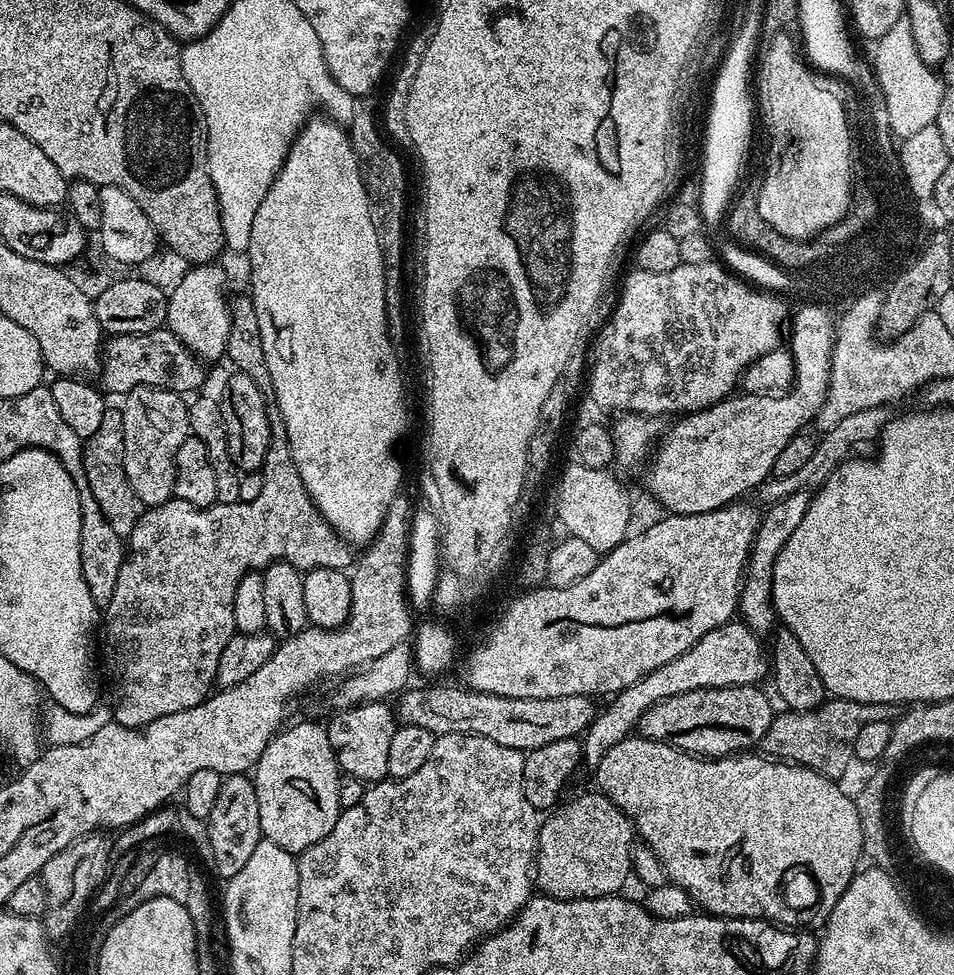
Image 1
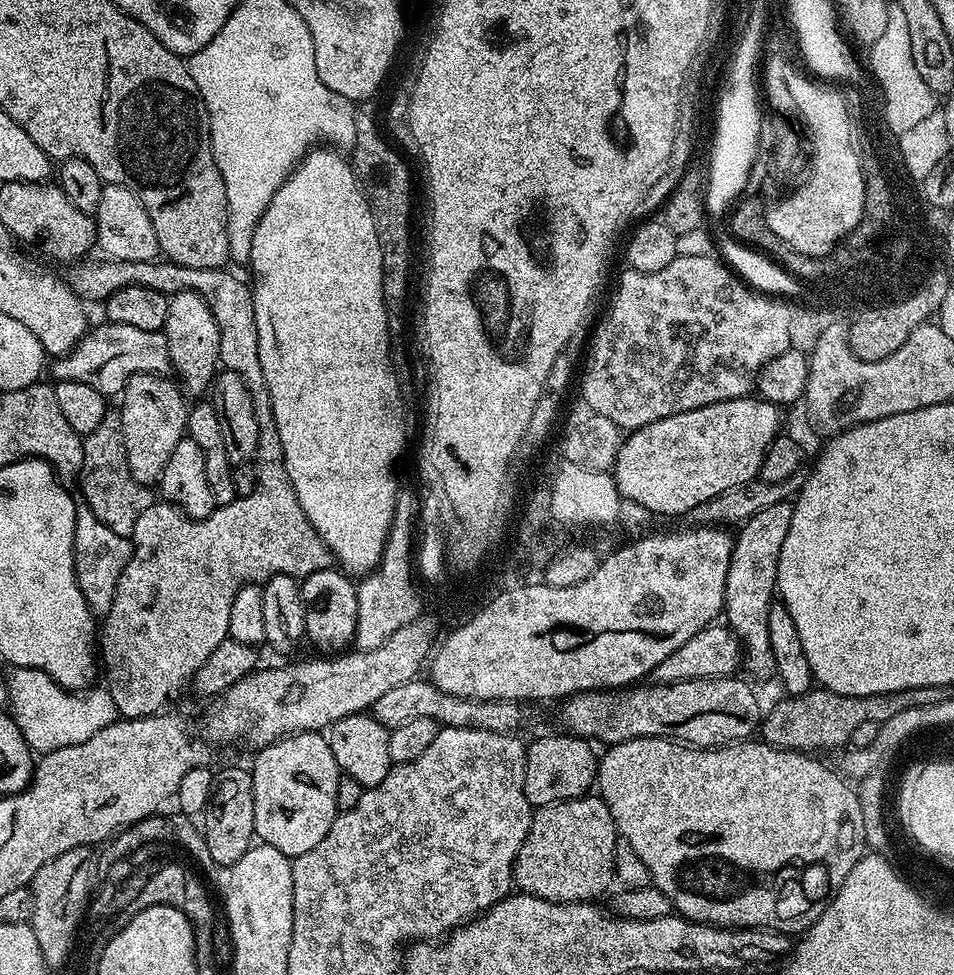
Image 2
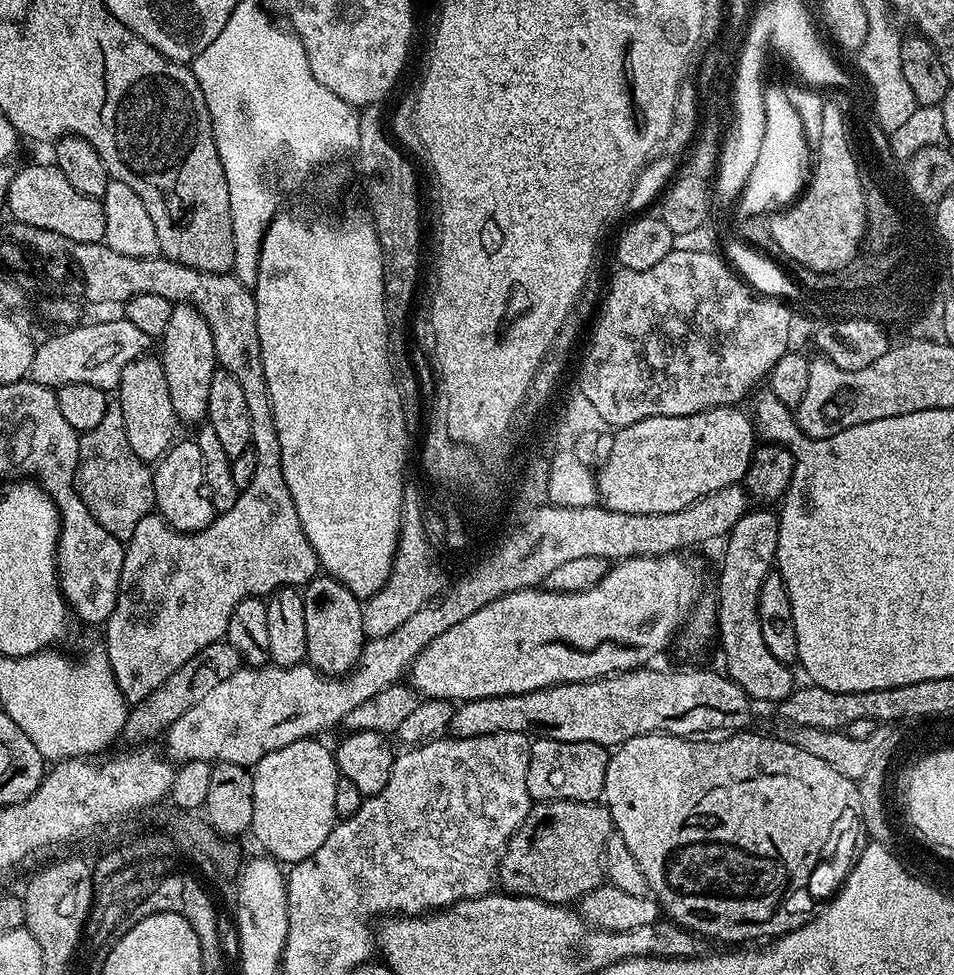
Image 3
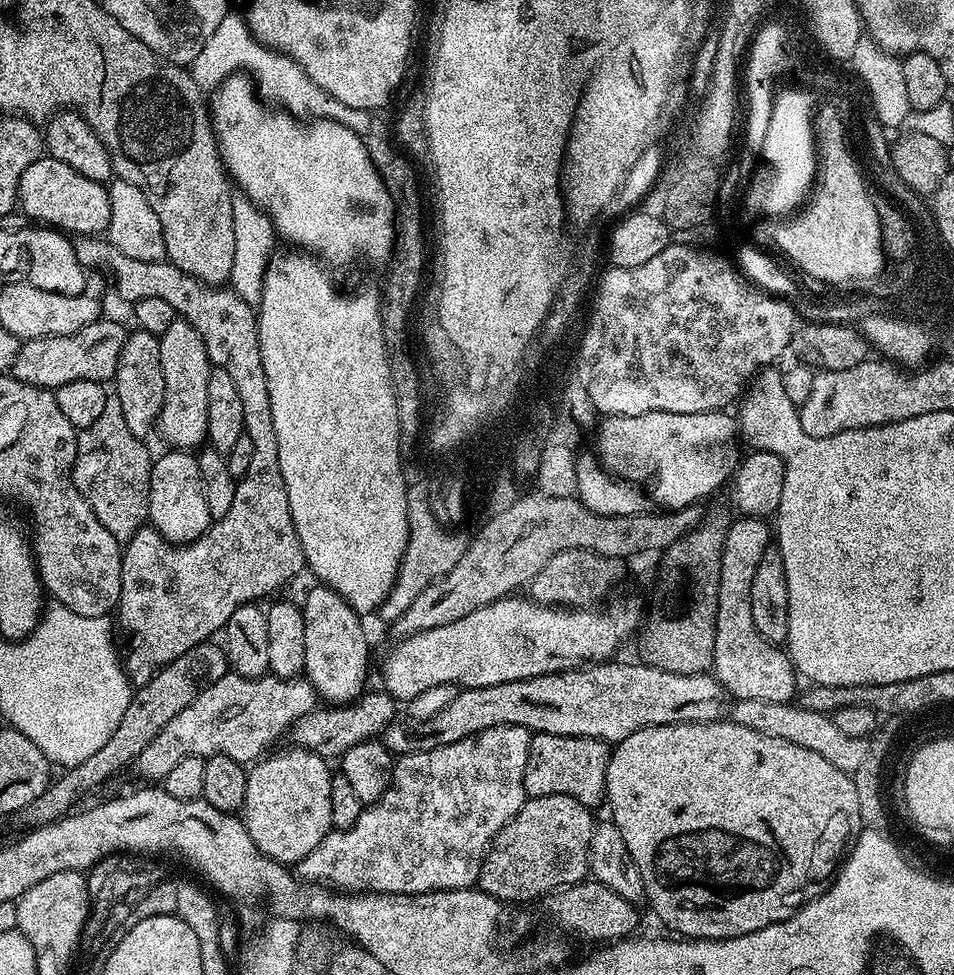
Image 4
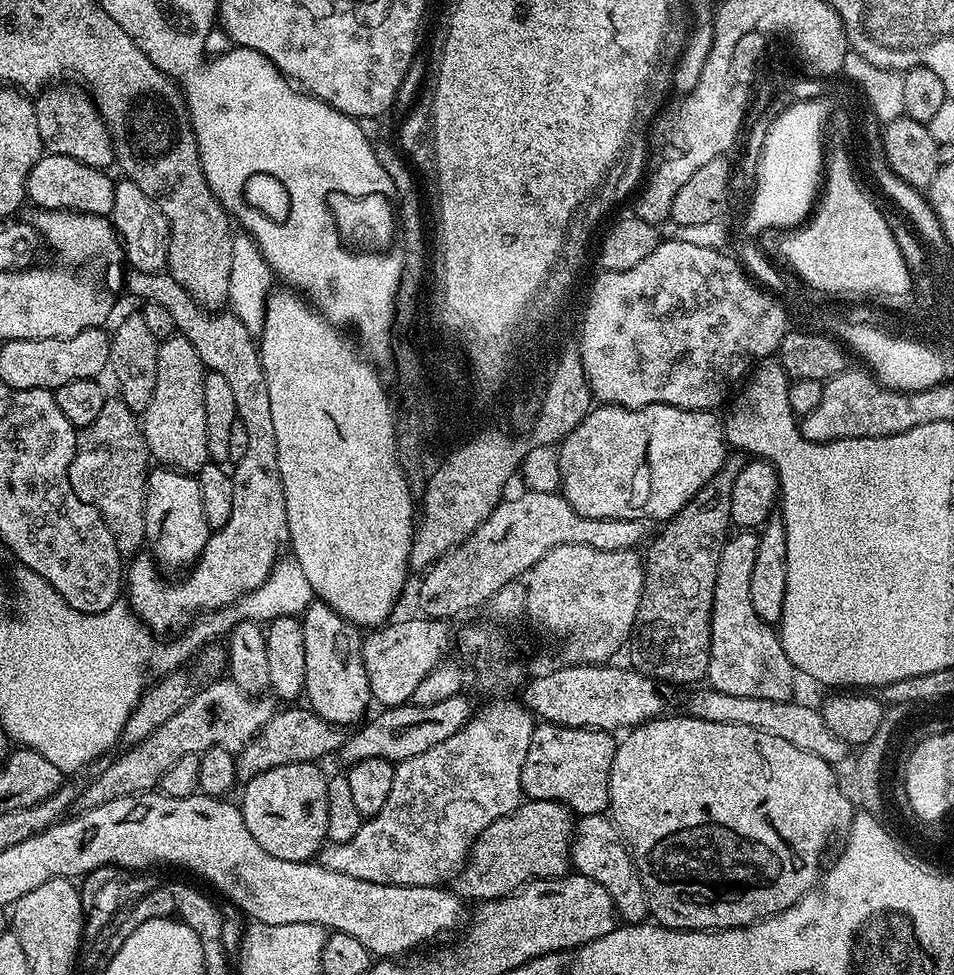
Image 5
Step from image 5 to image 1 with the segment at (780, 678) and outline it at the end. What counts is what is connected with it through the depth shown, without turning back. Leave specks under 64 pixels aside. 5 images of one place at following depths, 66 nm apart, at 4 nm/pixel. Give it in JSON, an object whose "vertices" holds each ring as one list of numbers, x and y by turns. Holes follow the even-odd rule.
{"vertices":[[799,492,790,494,786,498,782,498,782,502,774,502,763,509,760,525,748,555,748,565,744,568,744,581,740,584,740,603,738,605,739,619,750,631,755,632,761,638,767,637,773,631,778,620,776,607,772,605,774,562,778,558,778,554,782,554,782,546,786,546,786,542,790,542,790,534,794,534,794,530,798,530,798,525,806,516,809,499,808,492]]}

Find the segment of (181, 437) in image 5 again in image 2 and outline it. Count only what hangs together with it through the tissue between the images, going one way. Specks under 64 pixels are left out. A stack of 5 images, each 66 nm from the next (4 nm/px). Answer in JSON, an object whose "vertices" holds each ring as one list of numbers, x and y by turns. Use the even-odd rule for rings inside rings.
{"vertices":[[178,292,169,299,168,309,166,310,166,322,162,329,165,338,168,340,168,349,172,358,172,368,182,385,183,391,189,397,200,398,209,391,210,385,215,381,218,375,220,362,220,334,218,322,214,320,214,314,210,306,206,304,203,298,196,292]]}

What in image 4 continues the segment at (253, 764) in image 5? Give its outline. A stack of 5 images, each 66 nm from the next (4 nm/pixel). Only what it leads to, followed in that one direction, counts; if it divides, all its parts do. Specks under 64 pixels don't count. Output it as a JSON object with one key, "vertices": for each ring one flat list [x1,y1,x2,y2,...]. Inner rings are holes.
{"vertices":[[368,690,351,704,322,706,306,714,290,730,291,743,325,758,339,758,350,750,350,746,377,739,397,719,396,708,398,701,388,692]]}

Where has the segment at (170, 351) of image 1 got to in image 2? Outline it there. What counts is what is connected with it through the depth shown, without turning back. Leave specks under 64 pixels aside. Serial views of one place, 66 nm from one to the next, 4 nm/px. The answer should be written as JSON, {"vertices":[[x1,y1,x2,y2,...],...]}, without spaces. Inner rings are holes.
{"vertices":[[103,322,84,333,80,339,65,356,59,357,52,368,56,375,57,381,69,380,70,382,86,382,86,386,94,386,105,398,115,397,123,393,126,382,134,378,134,374,154,374,163,376,172,368,172,358,168,349,168,340,165,338,163,331,155,332,154,330,138,330,138,326,126,326,121,328,120,325,111,322]]}

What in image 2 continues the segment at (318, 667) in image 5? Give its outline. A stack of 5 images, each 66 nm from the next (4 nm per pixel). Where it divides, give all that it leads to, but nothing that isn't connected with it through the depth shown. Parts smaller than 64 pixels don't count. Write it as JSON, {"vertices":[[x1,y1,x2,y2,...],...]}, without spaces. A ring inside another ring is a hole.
{"vertices":[[335,567,318,570,300,580,300,593,306,614,304,635,307,643,321,648,324,654,340,654,356,639,358,626,357,585,352,584,353,577]]}

